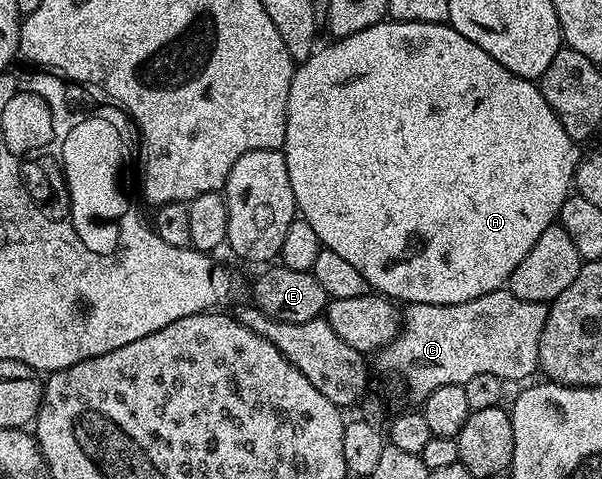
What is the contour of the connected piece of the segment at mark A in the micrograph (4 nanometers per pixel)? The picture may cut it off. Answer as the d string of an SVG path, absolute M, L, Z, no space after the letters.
M383 20L372 28L364 28L364 32L356 32L352 36L331 41L329 44L331 46L326 46L323 50L322 47L315 49L309 60L301 63L295 69L292 76L292 88L288 88L284 153L288 164L288 180L292 180L292 196L294 197L297 213L305 222L312 224L316 236L320 236L325 249L337 252L343 260L349 260L355 268L360 268L360 272L364 272L364 280L368 280L371 291L377 292L395 303L409 304L415 302L416 304L436 304L437 306L464 304L468 300L476 300L476 296L484 296L493 290L503 289L509 283L512 272L516 272L516 264L520 264L520 260L524 260L524 256L528 256L528 252L532 252L532 244L536 244L536 240L540 240L540 236L544 236L544 232L549 226L558 222L560 208L564 204L564 200L569 198L572 193L574 174L578 170L580 161L579 143L570 138L568 132L564 132L564 124L560 124L556 112L552 112L548 100L544 100L541 89L531 79L516 76L516 72L508 72L508 68L504 68L504 64L492 60L492 56L488 56L488 52L484 52L484 48L476 48L476 44L472 44L472 40L460 36L460 32L456 32L453 26L446 22Z

